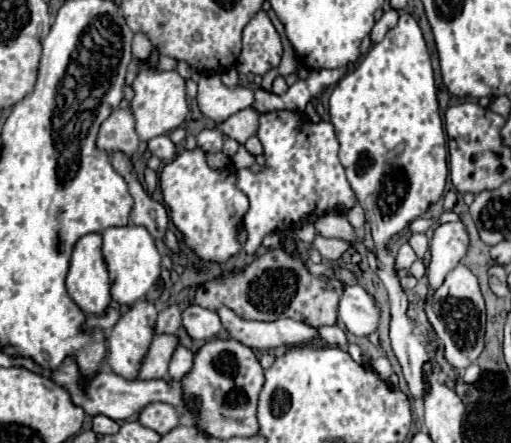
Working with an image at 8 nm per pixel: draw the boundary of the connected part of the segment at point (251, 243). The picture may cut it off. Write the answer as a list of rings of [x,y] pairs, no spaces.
[[[271,111],[271,113],[263,113],[259,117],[257,137],[263,145],[265,167],[259,173],[237,171],[237,187],[249,199],[249,209],[243,215],[243,223],[245,223],[245,229],[249,235],[249,239],[245,243],[245,251],[249,255],[253,255],[261,247],[263,237],[273,231],[297,229],[303,221],[321,217],[329,211],[347,213],[349,209],[353,209],[357,205],[357,197],[353,195],[353,189],[349,187],[349,181],[345,177],[345,169],[337,157],[339,143],[337,143],[331,121],[311,123],[311,121],[307,121],[307,117],[303,113],[297,113],[297,111]]]

